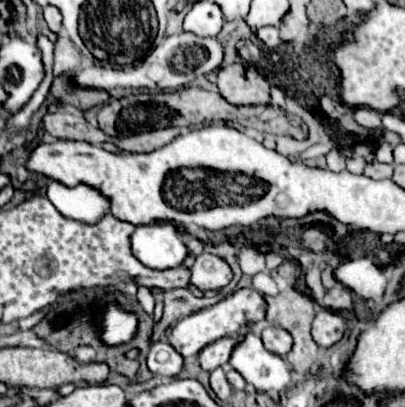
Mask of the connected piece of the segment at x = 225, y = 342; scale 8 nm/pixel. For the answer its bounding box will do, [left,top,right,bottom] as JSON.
[199,335,243,371]

